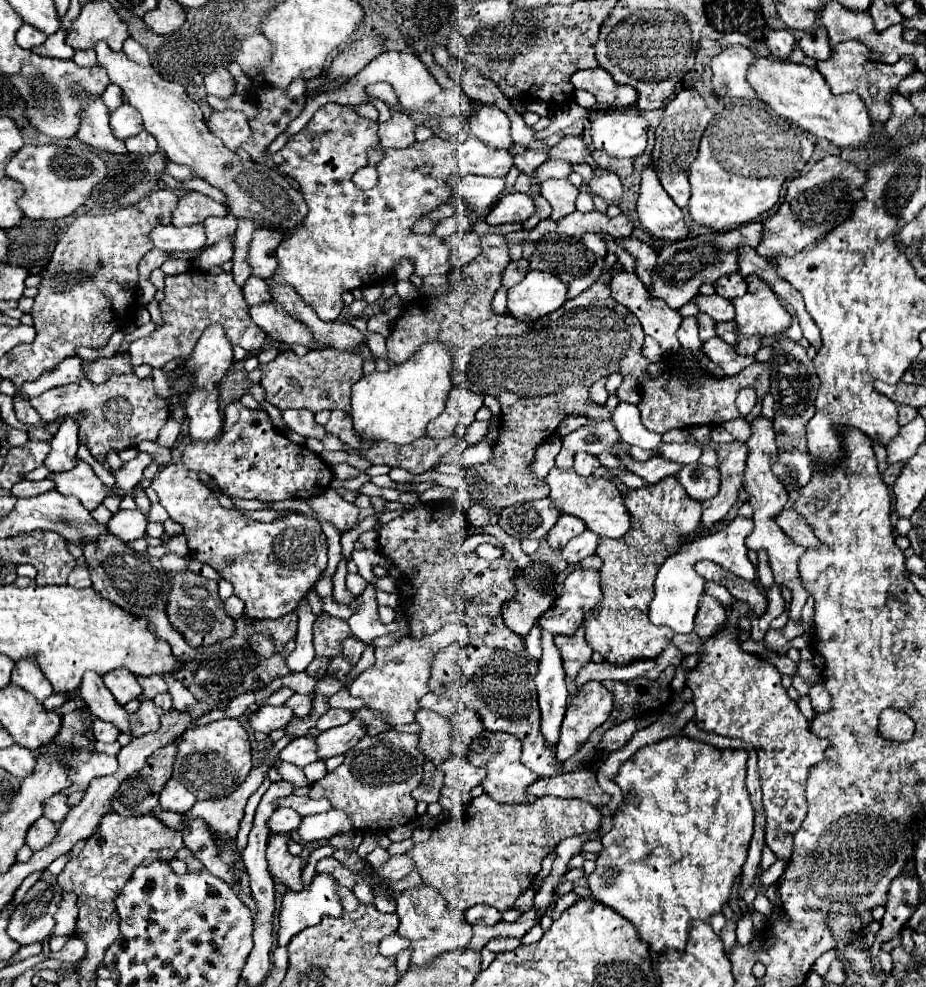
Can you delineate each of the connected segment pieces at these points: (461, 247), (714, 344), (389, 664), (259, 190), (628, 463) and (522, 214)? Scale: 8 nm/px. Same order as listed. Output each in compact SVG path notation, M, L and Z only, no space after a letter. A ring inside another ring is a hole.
M458 232L448 238L452 254L450 254L450 270L460 272L480 254L480 236L476 232Z
M718 336L708 340L708 342L704 342L702 350L714 364L718 364L724 370L726 376L736 376L738 372L742 372L742 368L746 368L746 366L756 362L754 356L738 354L734 346L722 342Z
M452 622L442 626L438 632L422 636L422 638L412 638L412 636L404 636L398 638L398 642L394 646L386 646L386 648L374 648L376 654L376 662L366 668L350 686L350 694L364 698L368 708L374 710L382 710L388 714L388 724L410 724L416 720L416 712L420 708L420 698L424 694L430 692L428 682L430 682L430 668L432 668L432 660L438 654L438 650L460 642L462 646L466 646L468 640L468 626L464 622Z
M98 42L96 56L100 66L106 68L108 78L126 92L128 104L142 114L146 130L158 140L158 148L166 152L168 160L194 168L202 180L226 192L228 208L236 218L258 218L264 226L280 226L286 232L304 220L308 208L302 194L280 172L274 172L272 158L266 156L264 162L252 162L228 150L220 138L210 134L202 110L188 98L180 84L164 80L152 66L140 66L128 60L124 52L112 52L106 42Z
M622 454L620 460L622 460L622 464L624 464L630 472L638 474L638 476L644 478L648 484L660 482L660 480L664 480L664 478L668 478L668 476L676 476L676 474L682 470L680 464L670 462L670 460L666 460L664 456L654 456L654 458L650 458L648 462L632 462L632 458L628 458L628 454Z
M510 192L496 202L492 212L486 216L486 222L492 226L508 224L508 222L526 222L534 212L536 212L536 206L530 194Z

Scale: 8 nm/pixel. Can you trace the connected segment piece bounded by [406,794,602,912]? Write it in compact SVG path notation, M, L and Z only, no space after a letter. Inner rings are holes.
M482 794L458 818L436 824L430 838L414 844L406 856L410 856L416 872L422 876L422 884L436 888L450 910L490 904L504 912L514 906L520 890L540 872L542 858L560 840L598 830L600 818L602 814L596 806L580 800L544 796L524 804L500 804Z

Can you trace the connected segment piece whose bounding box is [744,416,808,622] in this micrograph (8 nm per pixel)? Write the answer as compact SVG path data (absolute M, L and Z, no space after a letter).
M758 416L756 422L750 424L752 426L752 436L748 438L748 462L746 462L746 472L744 472L744 490L750 494L748 502L754 508L754 530L752 534L746 538L746 548L748 550L766 550L768 560L770 560L770 568L774 572L774 580L778 586L786 586L792 592L792 604L790 604L790 618L794 622L800 622L800 610L808 598L808 592L804 590L804 584L800 580L800 572L798 572L798 560L800 556L806 552L806 548L794 544L776 524L776 516L782 512L786 500L788 500L788 492L784 488L784 484L780 482L780 478L772 472L772 464L778 460L778 448L774 444L774 430L772 430L772 422Z

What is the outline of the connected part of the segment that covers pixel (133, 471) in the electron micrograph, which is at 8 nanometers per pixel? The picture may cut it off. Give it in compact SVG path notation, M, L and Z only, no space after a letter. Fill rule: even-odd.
M138 452L138 456L130 462L124 462L122 468L118 470L110 470L112 476L116 478L116 488L118 492L116 495L125 497L126 492L130 491L130 488L134 488L136 484L142 482L142 472L148 464L156 462L156 458L148 452Z

